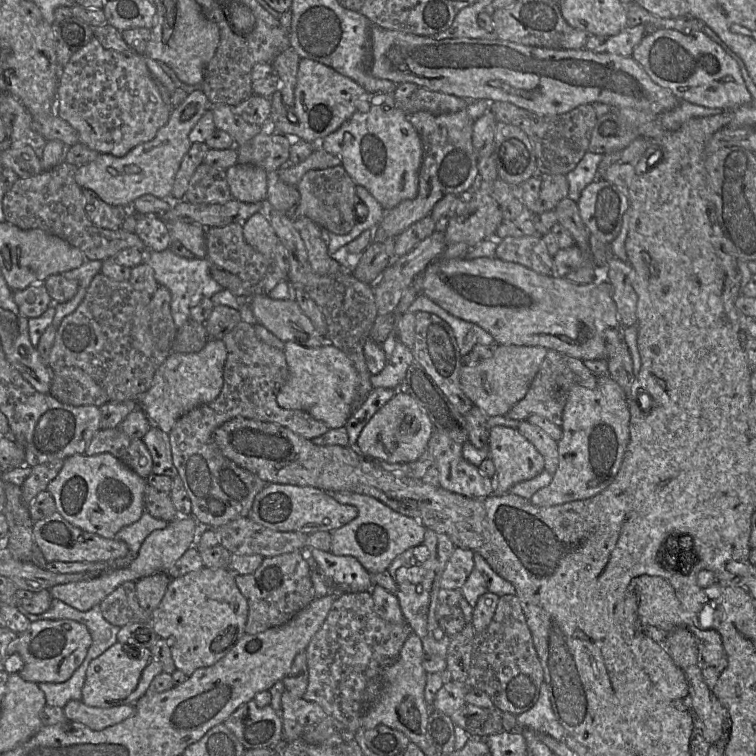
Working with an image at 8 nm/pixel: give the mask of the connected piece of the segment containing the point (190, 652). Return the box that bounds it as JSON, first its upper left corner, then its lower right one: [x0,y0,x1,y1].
[151,567,248,677]

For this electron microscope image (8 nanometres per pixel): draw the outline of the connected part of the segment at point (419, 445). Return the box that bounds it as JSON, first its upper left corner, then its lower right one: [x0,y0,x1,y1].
[357,391,433,463]

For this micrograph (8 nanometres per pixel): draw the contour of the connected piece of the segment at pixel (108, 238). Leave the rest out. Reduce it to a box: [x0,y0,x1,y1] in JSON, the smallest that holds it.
[2,162,148,260]

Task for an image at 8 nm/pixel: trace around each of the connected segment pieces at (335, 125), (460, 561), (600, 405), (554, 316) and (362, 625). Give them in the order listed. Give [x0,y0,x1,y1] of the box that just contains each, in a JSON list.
[[261,59,370,144],[441,547,474,590],[529,375,630,507],[422,258,622,360],[302,592,411,734]]

